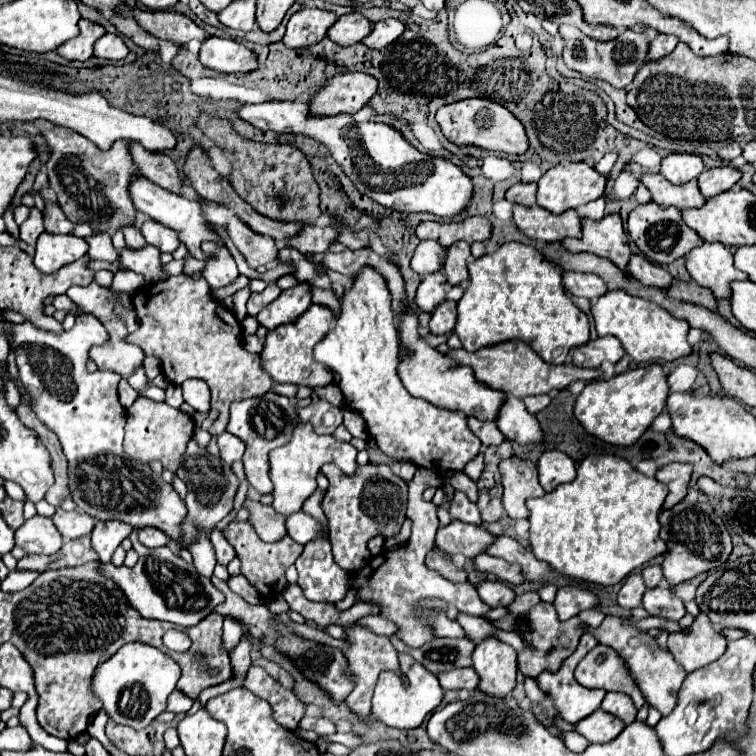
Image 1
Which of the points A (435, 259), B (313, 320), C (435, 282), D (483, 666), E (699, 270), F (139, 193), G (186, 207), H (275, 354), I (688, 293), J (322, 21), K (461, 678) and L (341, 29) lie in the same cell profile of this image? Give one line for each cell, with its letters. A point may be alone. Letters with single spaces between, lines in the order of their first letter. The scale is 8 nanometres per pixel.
A
B H
C
D
E
F G
I
J
K
L

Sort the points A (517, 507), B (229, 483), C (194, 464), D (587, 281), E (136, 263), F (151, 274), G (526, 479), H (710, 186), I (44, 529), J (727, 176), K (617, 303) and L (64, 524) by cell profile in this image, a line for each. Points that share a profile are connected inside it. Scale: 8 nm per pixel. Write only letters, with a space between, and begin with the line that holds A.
A G
B C
D
E F
H J
I
K
L

